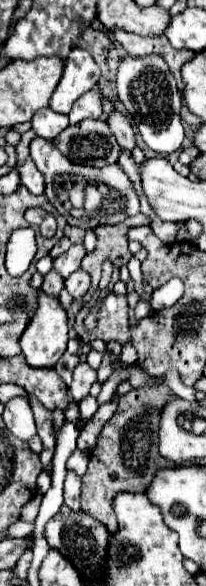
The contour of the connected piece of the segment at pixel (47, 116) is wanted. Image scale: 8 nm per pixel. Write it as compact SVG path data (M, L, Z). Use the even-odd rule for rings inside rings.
M41 108L31 118L33 130L37 136L45 140L53 140L57 134L61 134L69 126L69 118L65 114L57 114L51 108Z

